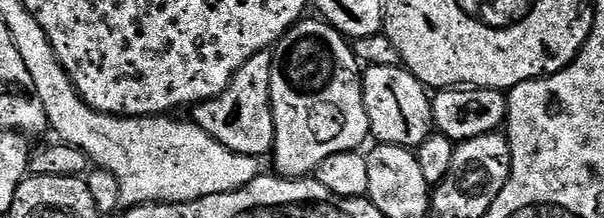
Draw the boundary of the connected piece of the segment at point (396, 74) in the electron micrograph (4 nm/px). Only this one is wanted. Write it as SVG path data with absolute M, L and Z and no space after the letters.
M404 66L399 67L370 67L364 72L361 84L365 94L365 108L369 118L369 130L372 138L378 144L390 143L396 147L408 147L416 149L423 145L434 134L435 124L433 122L433 101L430 92L419 80Z

